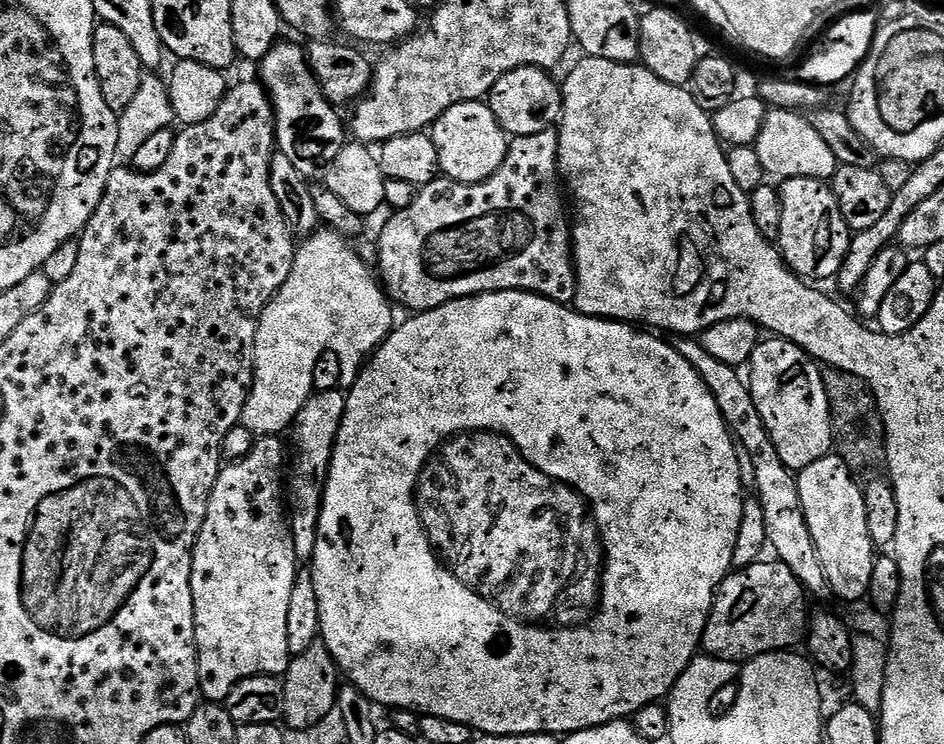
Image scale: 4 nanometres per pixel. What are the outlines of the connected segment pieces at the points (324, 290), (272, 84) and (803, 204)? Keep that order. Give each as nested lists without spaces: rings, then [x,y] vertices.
[[[335,230],[313,232],[297,247],[290,278],[286,278],[286,282],[276,291],[260,315],[252,351],[252,388],[248,391],[242,417],[243,427],[249,428],[257,438],[280,436],[291,429],[298,410],[302,410],[302,406],[306,406],[306,402],[314,395],[314,362],[318,362],[323,352],[343,356],[347,381],[354,383],[352,374],[360,374],[372,353],[392,333],[393,301],[384,291],[373,269],[372,272],[368,269],[371,267],[362,259],[359,251],[348,244],[351,243]]]
[[[277,42],[264,59],[259,61],[260,76],[259,83],[264,85],[265,92],[268,93],[269,100],[272,101],[272,110],[276,114],[276,148],[298,170],[298,174],[305,176],[309,182],[316,182],[328,171],[328,167],[338,158],[338,154],[344,149],[346,143],[346,124],[340,121],[337,109],[322,94],[320,83],[316,80],[316,75],[312,73],[312,67],[308,64],[308,54],[303,47],[296,44],[284,44]]]
[[[790,178],[779,185],[778,191],[782,202],[778,247],[784,263],[809,282],[839,277],[854,234],[846,226],[842,210],[838,210],[838,198],[834,198],[831,183],[814,178]]]

